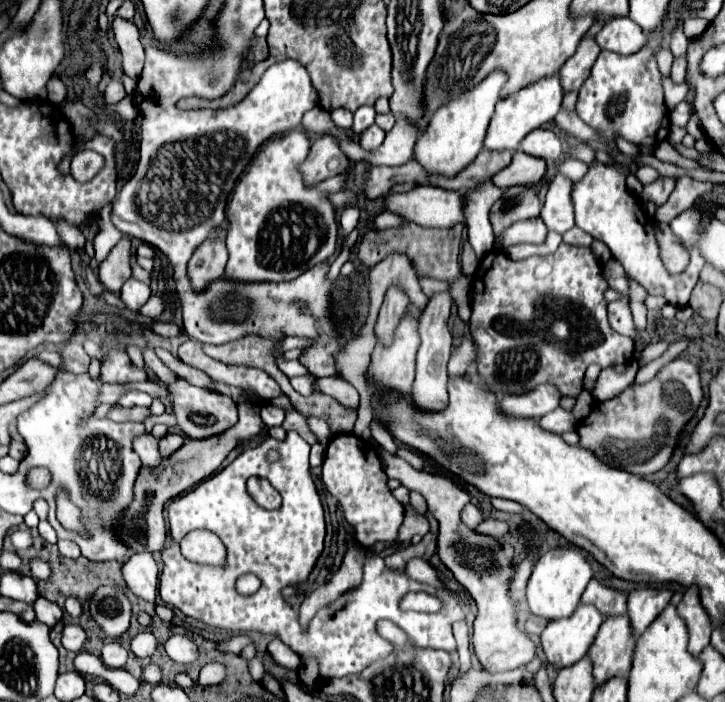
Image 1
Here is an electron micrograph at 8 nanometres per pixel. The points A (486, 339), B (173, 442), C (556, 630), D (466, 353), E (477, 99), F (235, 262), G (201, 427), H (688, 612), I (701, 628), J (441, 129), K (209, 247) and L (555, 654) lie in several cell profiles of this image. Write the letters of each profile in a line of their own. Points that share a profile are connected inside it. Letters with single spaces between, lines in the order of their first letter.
A
B
C L
D
E J
F
G
H I
K

